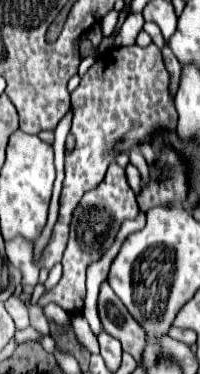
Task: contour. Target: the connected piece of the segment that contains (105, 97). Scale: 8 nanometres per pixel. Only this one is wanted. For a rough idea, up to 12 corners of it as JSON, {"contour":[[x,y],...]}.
{"contour":[[158,46],[102,54],[72,92],[60,214],[62,258],[76,204],[116,154],[176,128]]}

